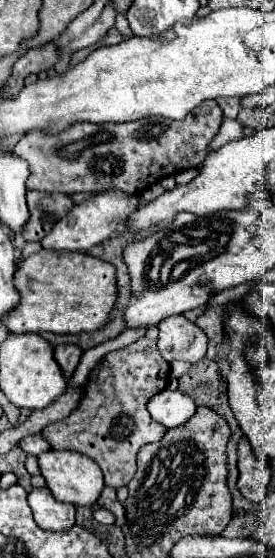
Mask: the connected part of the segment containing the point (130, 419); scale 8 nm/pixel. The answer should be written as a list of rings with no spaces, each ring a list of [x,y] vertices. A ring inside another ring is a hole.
[[[150,327],[136,343],[108,353],[90,373],[90,393],[82,397],[82,405],[66,421],[40,431],[52,449],[74,449],[92,457],[104,473],[104,485],[114,489],[128,485],[134,477],[140,447],[160,441],[166,433],[166,427],[156,423],[146,409],[148,399],[170,381],[170,363],[160,355],[156,339],[158,327]]]

